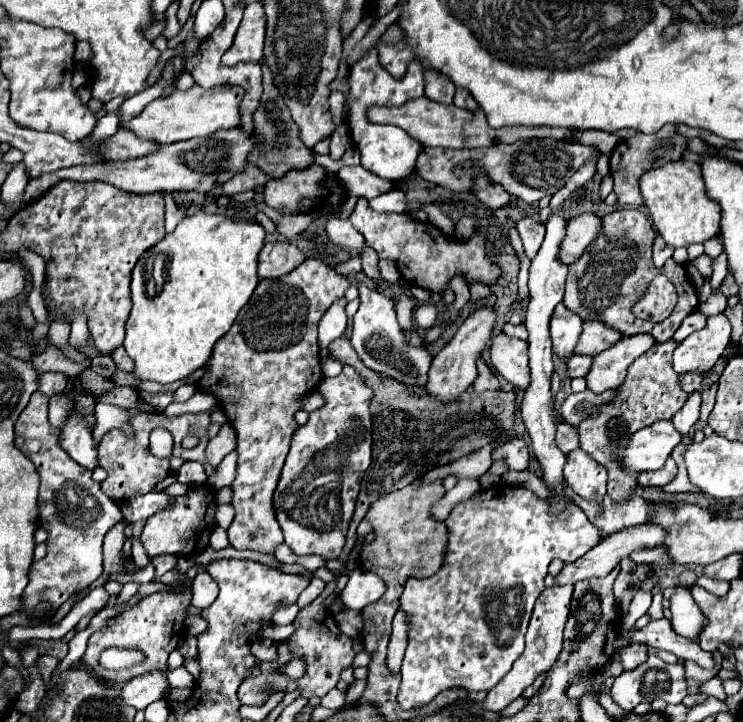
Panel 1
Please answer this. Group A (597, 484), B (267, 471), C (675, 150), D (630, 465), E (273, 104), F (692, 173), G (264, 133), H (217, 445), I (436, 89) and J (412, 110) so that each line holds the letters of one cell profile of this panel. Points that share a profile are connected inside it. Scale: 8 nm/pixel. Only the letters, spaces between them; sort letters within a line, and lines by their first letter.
A
B
C
D
E G
F
H
I
J

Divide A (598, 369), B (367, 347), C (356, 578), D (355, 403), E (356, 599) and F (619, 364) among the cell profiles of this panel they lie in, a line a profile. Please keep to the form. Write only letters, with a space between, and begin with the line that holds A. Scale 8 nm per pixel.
A F
B
C E
D

